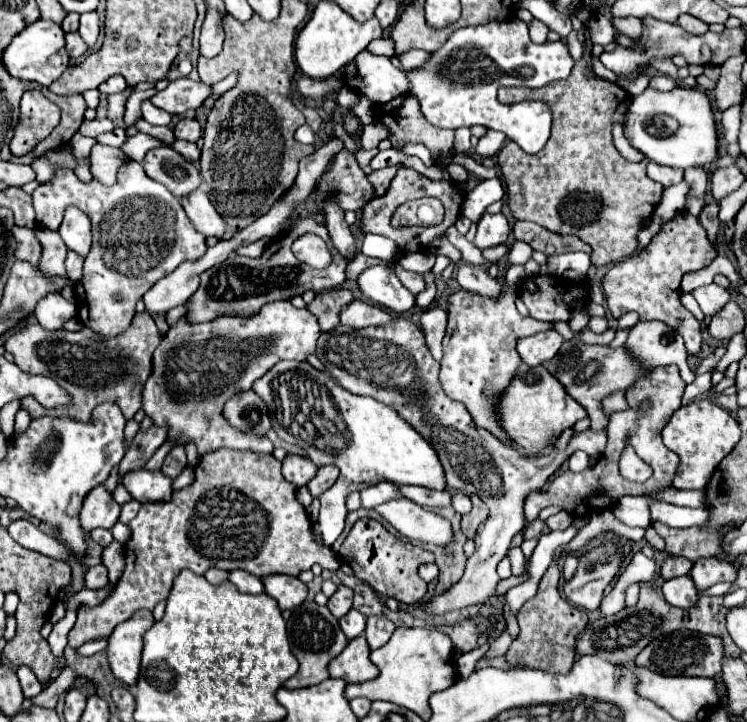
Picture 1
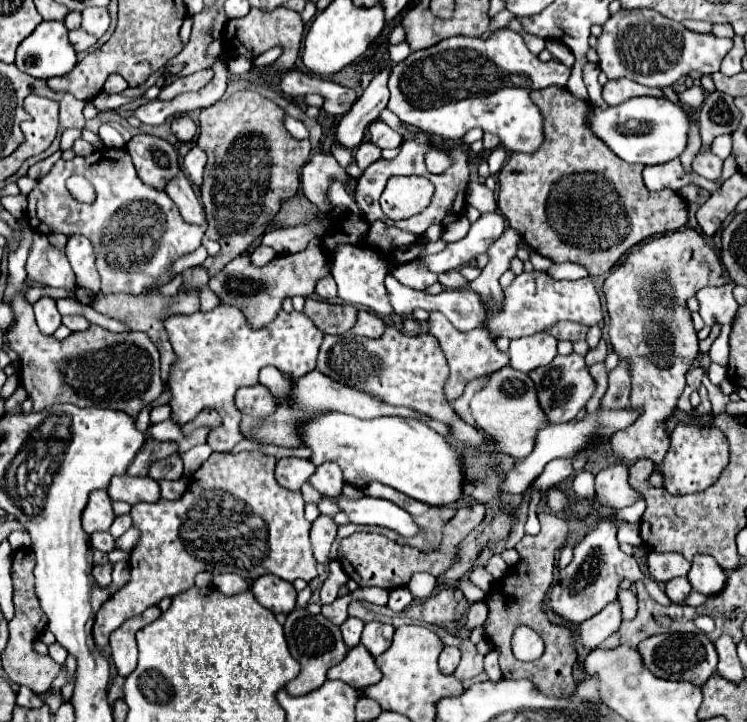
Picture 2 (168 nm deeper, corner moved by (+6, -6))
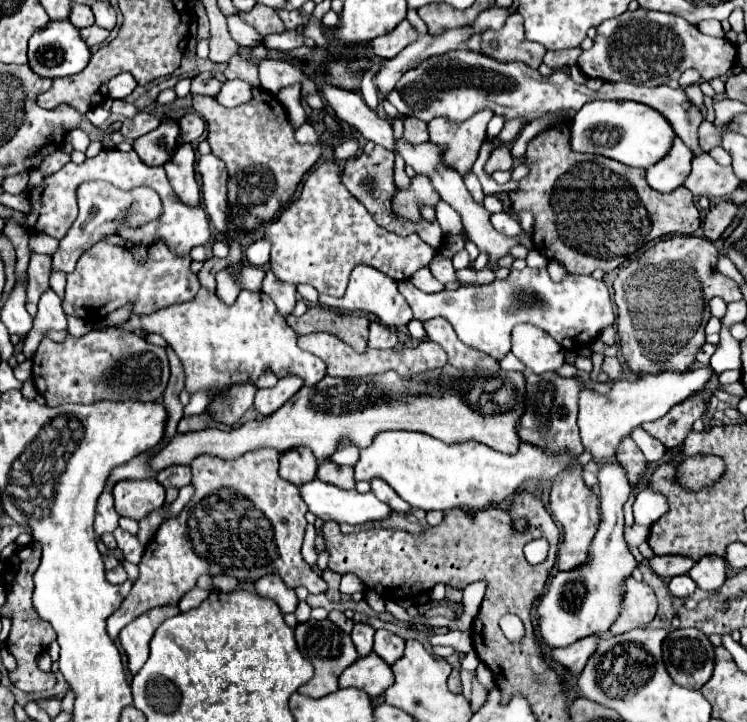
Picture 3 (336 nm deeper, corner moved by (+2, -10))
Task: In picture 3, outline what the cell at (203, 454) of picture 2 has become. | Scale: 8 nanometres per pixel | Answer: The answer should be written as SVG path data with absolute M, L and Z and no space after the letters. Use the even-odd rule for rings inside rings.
M345 448L345 450L337 450L333 452L327 460L331 462L337 462L337 464L349 464L353 466L357 462L357 450L355 448Z

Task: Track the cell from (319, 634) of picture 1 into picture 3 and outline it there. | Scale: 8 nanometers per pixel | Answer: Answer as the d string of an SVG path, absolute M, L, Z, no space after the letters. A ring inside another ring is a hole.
M327 618L319 620L319 622L317 620L307 620L303 624L297 624L297 628L295 628L295 640L297 640L297 646L299 646L301 654L305 656L305 660L309 660L313 664L313 668L315 668L313 678L297 690L297 692L301 692L301 694L305 694L309 698L323 698L323 696L335 692L339 688L337 686L339 674L347 666L351 666L357 660L357 656L359 656L357 650L355 650L355 646L353 646L353 642L351 642L351 636L345 634L345 640L343 640L343 630L337 628Z

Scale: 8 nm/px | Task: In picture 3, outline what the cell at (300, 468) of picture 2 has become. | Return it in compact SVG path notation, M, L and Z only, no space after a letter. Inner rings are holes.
M295 448L289 452L281 454L281 468L279 468L279 476L295 486L307 484L309 480L315 478L317 474L317 458L311 454L309 448Z

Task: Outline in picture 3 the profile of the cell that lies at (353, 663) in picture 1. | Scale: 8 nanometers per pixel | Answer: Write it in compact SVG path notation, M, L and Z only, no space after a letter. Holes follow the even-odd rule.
M371 652L369 656L359 658L349 668L345 668L345 672L341 672L339 688L353 686L375 698L383 694L393 684L393 680L395 678L389 664L385 664L375 652Z

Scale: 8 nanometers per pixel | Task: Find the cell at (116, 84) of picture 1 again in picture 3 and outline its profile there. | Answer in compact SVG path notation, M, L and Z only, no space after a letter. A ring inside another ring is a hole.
M117 74L109 80L109 96L111 98L125 98L135 90L137 82L131 74Z

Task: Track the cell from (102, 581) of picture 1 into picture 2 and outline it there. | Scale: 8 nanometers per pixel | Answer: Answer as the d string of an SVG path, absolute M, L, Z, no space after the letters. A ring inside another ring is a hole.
M111 564L95 566L93 568L93 578L97 580L99 586L107 586L107 584L111 584L111 572L113 572L113 566Z

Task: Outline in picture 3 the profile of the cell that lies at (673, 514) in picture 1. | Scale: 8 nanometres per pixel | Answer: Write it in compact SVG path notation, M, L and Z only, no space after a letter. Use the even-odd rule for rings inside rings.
M641 490L633 504L634 521L641 526L651 526L661 514L667 512L667 504L661 494L651 490Z

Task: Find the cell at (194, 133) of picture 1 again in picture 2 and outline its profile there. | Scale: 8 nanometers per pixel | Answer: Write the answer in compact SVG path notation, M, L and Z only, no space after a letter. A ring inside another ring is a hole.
M187 114L177 116L171 124L171 130L179 138L179 142L191 142L197 136L197 124Z

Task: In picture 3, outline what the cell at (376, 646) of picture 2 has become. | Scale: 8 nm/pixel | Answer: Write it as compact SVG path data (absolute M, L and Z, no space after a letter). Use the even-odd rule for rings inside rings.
M377 630L375 632L373 652L377 656L381 656L387 664L393 664L395 660L399 660L403 656L403 648L405 648L405 640L399 638L397 634L393 634L389 630Z

